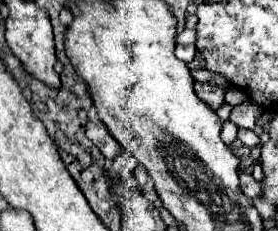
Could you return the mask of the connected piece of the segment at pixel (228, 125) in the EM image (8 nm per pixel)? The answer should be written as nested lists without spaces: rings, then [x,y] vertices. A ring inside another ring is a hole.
[[[225,122],[223,124],[223,132],[221,132],[221,140],[229,146],[229,144],[233,144],[235,140],[237,140],[237,126],[233,124],[233,122]]]

